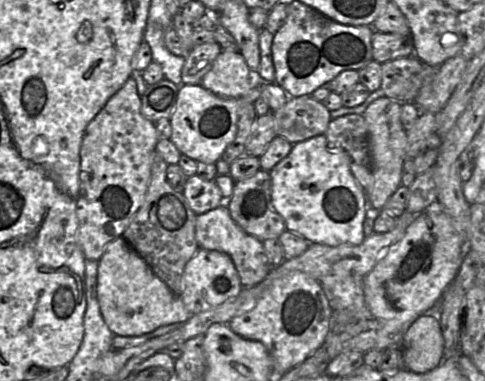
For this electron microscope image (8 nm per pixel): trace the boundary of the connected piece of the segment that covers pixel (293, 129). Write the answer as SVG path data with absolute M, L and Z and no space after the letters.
M310 95L290 96L287 102L273 113L277 136L291 144L325 134L330 123L330 111L322 102Z

